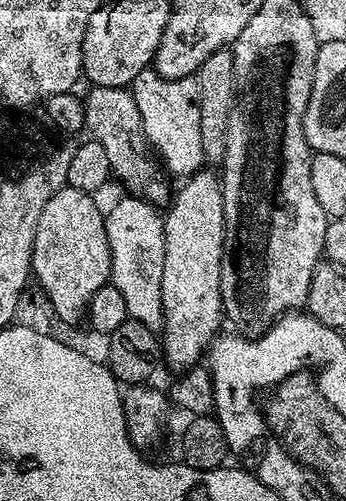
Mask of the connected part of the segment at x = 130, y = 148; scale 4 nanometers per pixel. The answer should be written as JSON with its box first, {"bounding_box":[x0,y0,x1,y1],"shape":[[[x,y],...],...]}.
{"bounding_box":[83,87,173,206],"shape":[[[92,87],[90,91],[91,93],[85,96],[83,106],[87,119],[85,128],[90,139],[105,146],[105,154],[109,154],[114,179],[132,180],[135,183],[134,195],[156,206],[166,205],[172,199],[173,188],[167,185],[168,177],[164,169],[158,163],[150,164],[149,161],[135,156],[135,132],[142,133],[143,126],[132,93],[127,88]]]}

